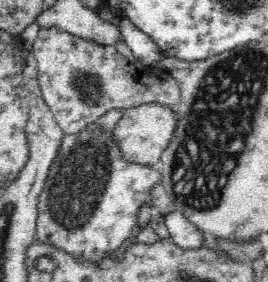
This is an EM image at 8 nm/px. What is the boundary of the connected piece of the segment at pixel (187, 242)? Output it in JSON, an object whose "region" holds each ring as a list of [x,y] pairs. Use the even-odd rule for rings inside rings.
{"region":[[[178,211],[170,212],[164,217],[170,233],[169,236],[180,248],[198,250],[205,247],[204,238],[207,235],[181,213]]]}

